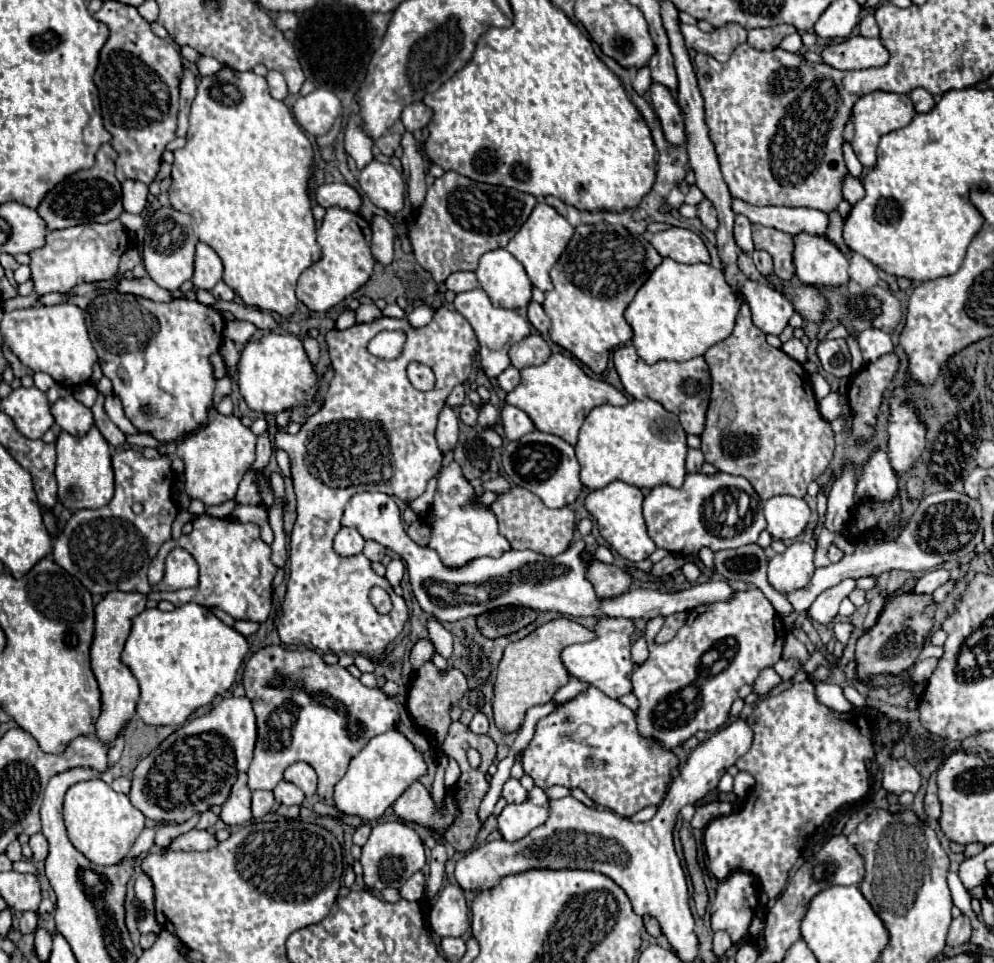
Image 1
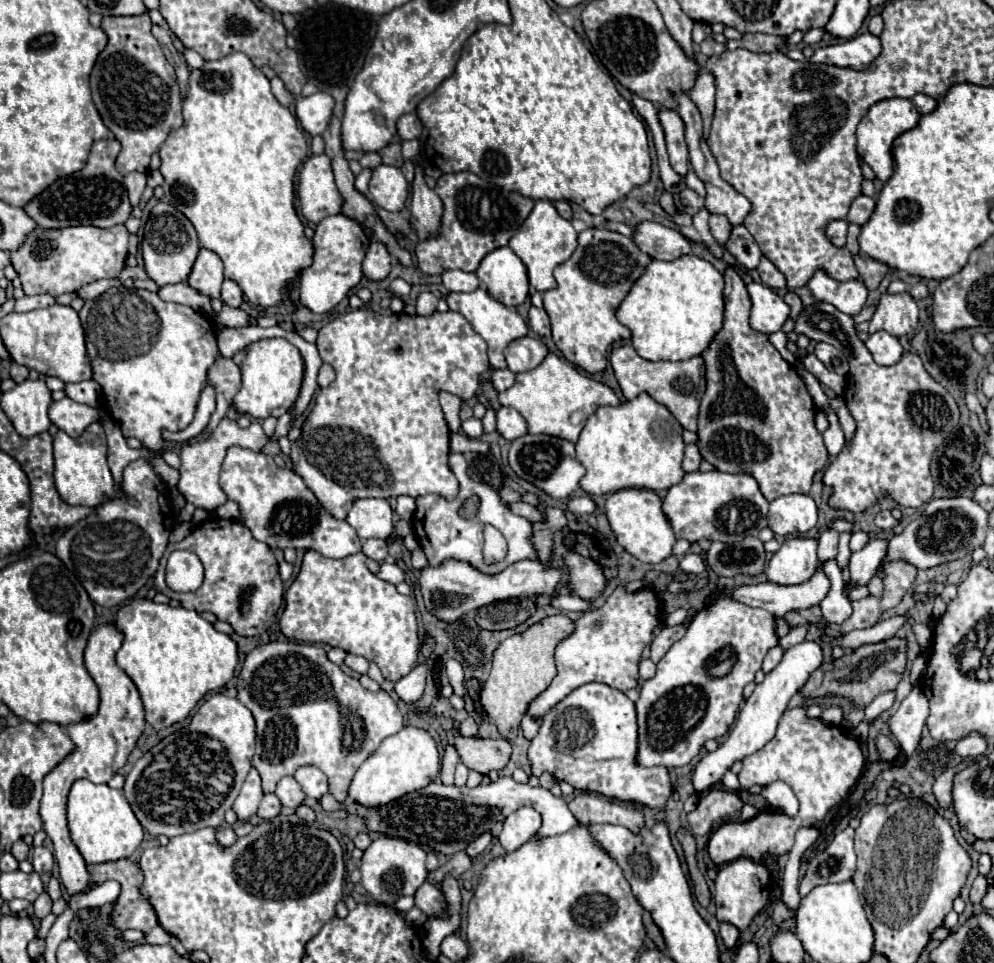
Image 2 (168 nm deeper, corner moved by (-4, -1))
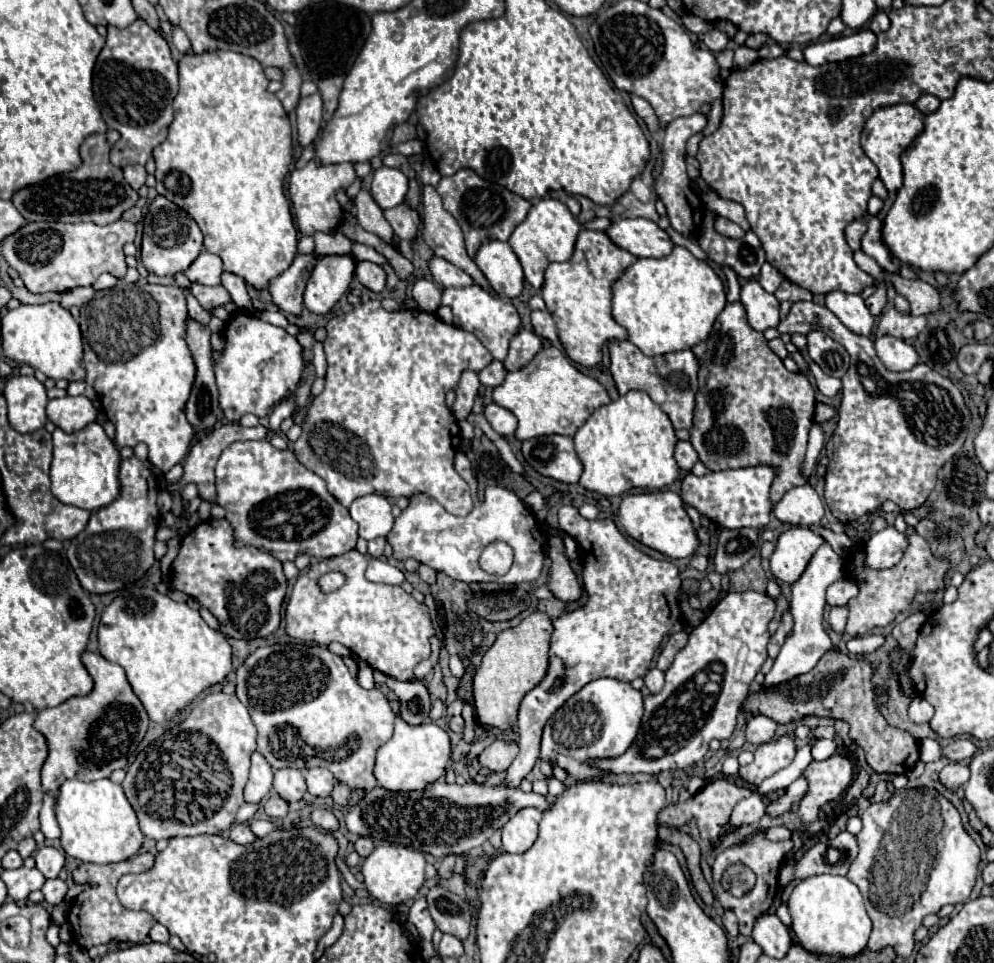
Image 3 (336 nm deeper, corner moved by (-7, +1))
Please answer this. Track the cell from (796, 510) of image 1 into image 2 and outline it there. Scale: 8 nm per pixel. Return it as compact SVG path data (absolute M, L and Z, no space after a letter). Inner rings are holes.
M808 494L780 496L770 502L768 528L780 536L796 536L814 528L818 522L816 502Z

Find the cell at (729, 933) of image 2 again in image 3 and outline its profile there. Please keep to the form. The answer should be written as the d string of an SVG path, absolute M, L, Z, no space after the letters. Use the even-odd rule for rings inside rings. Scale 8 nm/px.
M725 912L721 920L723 920L723 926L725 926L727 936L737 938L739 936L739 930L737 930L737 918L735 918L735 914L733 912Z

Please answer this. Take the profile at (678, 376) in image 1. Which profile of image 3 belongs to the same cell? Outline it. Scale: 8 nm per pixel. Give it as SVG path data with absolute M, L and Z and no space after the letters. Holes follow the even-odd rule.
M613 340L609 344L609 352L611 352L611 374L613 374L613 380L617 384L619 394L627 394L631 390L643 390L671 418L675 430L693 426L695 394L699 388L697 386L699 360L695 358L695 354L691 350L663 354L663 356L645 356L629 340L625 340L625 342Z

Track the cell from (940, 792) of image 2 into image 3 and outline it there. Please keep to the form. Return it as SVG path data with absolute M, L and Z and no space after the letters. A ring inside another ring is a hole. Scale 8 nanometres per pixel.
M951 762L941 770L941 784L951 792L957 792L957 788L963 786L967 780L969 780L967 762Z

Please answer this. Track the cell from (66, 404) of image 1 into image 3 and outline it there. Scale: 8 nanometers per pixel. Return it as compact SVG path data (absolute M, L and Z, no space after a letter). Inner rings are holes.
M85 396L55 398L55 400L49 400L49 406L47 406L49 420L57 428L61 428L69 434L83 430L87 424L95 422L97 414L99 414L99 410Z

